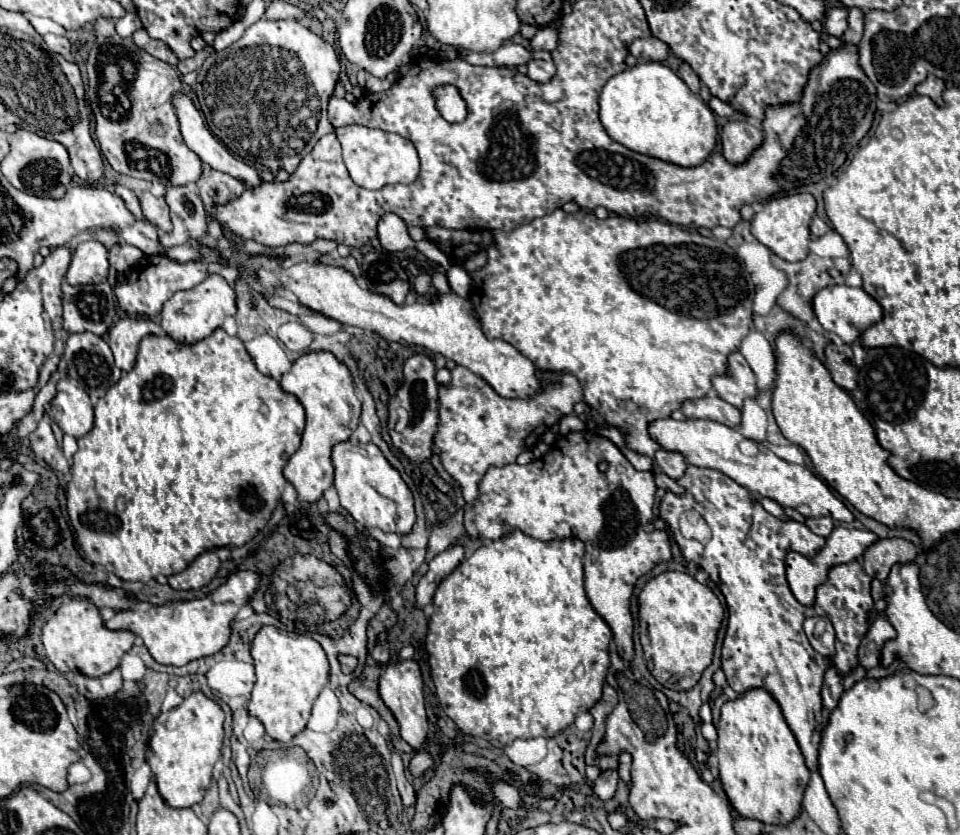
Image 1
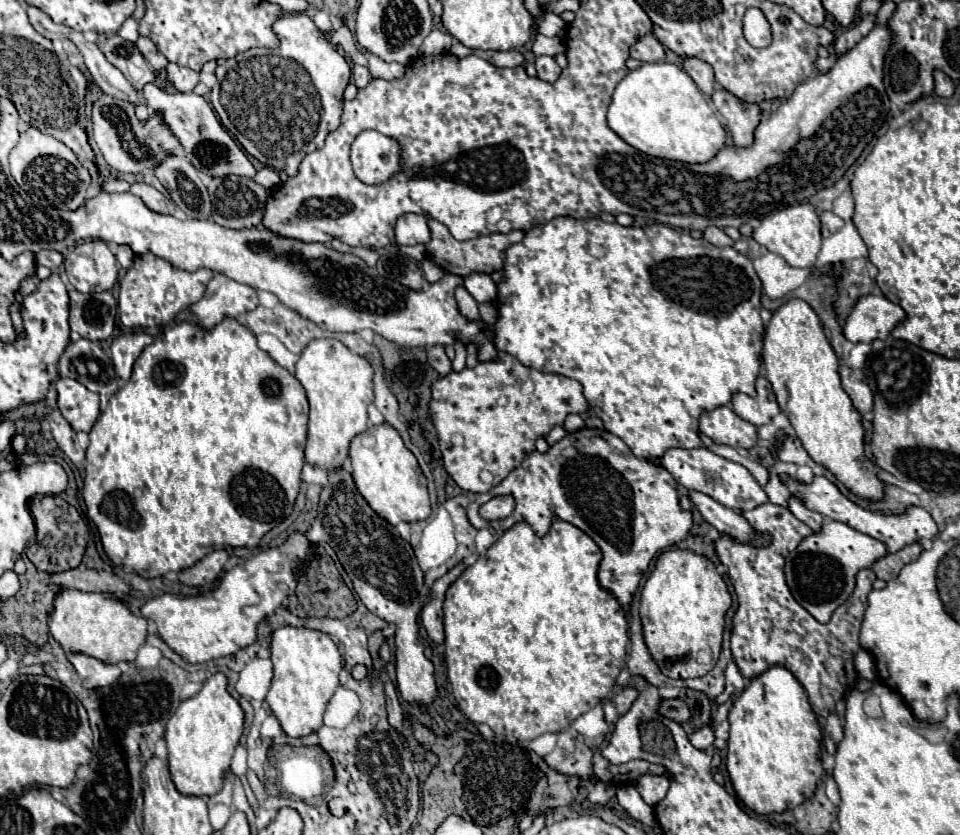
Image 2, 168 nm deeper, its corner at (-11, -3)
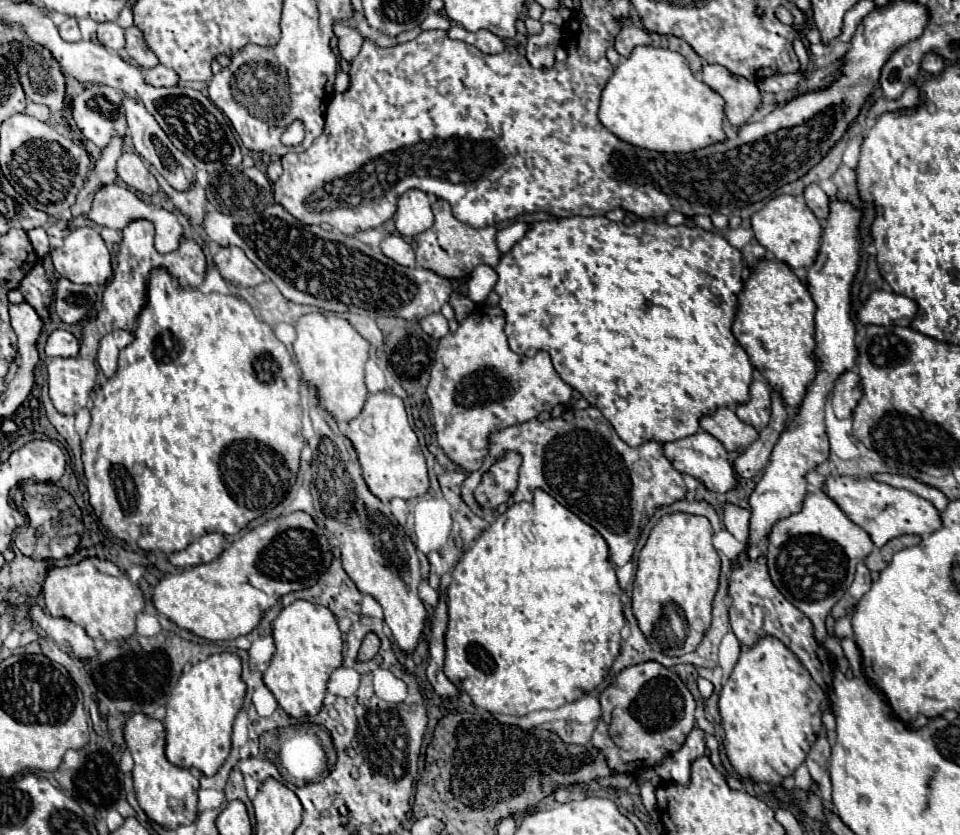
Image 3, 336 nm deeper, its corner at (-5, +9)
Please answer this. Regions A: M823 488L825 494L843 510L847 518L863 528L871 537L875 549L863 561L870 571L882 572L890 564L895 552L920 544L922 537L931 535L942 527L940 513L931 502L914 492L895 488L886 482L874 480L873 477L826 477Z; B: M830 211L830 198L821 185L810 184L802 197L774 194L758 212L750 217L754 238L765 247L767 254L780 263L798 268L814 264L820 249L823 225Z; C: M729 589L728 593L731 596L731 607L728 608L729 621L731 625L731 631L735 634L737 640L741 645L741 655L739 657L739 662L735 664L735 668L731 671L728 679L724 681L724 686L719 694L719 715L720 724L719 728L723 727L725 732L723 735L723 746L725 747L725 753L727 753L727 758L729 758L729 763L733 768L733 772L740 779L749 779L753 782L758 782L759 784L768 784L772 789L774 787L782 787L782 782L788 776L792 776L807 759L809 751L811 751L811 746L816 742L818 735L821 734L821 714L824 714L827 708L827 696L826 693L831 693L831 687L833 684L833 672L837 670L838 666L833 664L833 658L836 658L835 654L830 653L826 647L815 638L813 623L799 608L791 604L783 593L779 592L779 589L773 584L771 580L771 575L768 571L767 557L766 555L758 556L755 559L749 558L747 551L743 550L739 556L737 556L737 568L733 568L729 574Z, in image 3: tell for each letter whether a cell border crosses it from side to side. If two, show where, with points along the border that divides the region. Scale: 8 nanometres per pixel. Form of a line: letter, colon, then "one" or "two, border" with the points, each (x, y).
A: two, border (921, 537), (916, 534), (899, 535), (892, 537), (881, 547), (875, 549)
B: two, border (803, 196), (804, 202), (810, 211), (823, 224)
C: two, border (741, 647), (749, 647), (761, 637), (767, 635), (776, 637), (794, 655), (824, 692)

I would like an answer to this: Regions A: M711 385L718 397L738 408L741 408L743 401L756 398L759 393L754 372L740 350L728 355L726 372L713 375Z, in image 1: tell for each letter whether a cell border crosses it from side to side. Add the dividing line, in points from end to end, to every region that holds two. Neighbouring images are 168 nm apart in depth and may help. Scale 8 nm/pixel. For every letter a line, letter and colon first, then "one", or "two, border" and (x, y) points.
A: one

